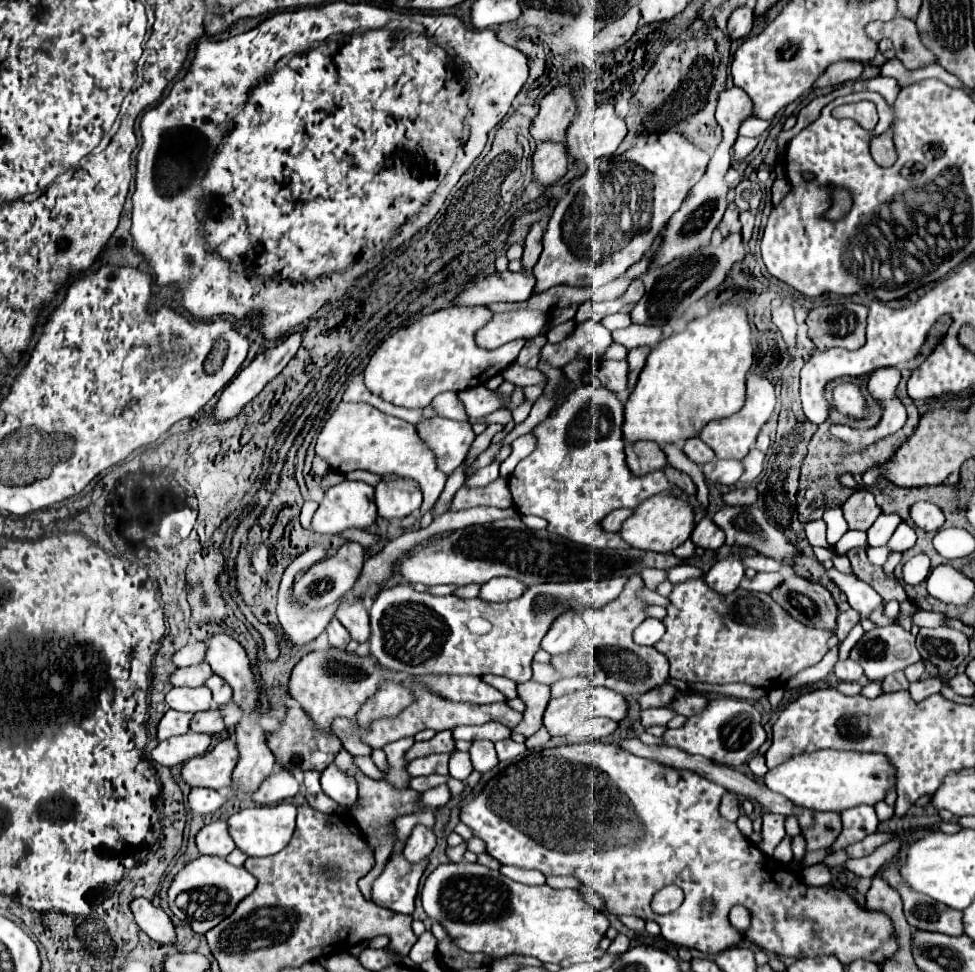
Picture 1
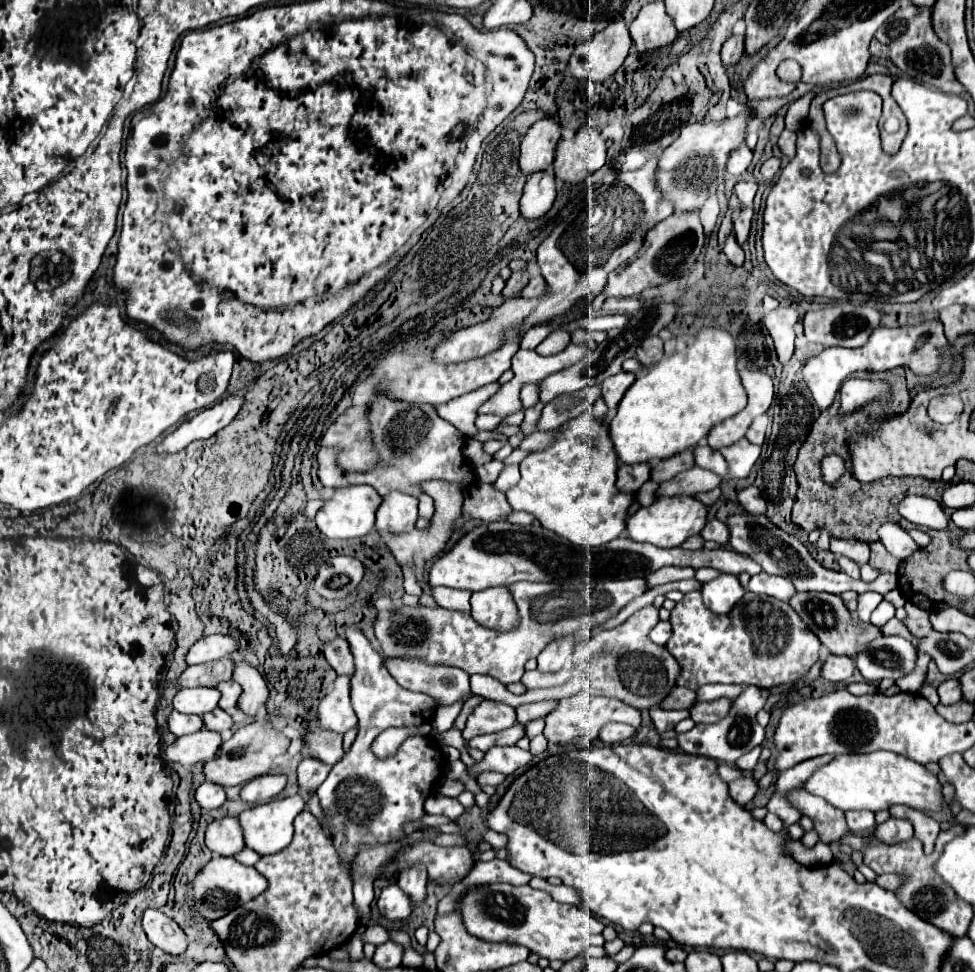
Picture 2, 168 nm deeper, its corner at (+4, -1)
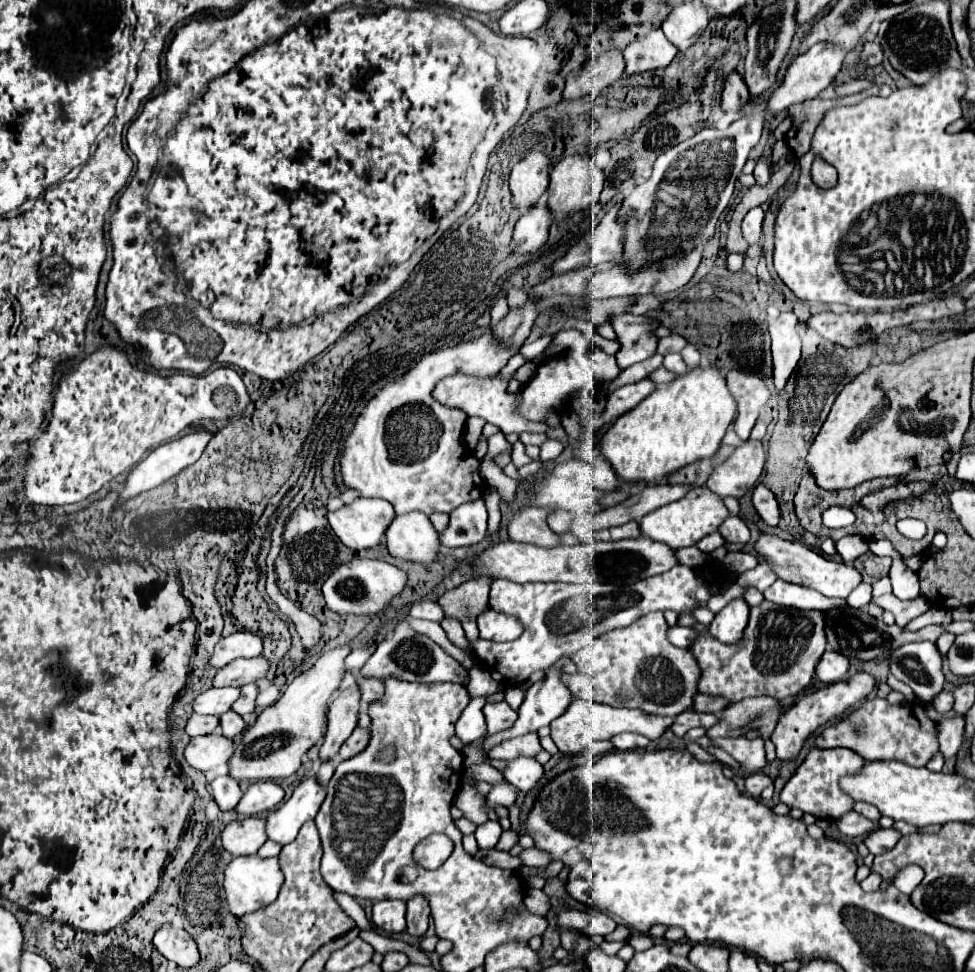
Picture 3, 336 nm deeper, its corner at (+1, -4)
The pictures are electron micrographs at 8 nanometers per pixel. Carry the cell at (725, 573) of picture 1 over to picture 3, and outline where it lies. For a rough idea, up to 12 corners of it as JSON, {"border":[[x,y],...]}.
{"border":[[731,599],[709,625],[723,643],[737,643],[749,605]]}

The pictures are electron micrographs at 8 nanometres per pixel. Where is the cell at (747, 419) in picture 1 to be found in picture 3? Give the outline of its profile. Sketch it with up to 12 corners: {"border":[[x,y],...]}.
{"border":[[727,371],[739,409],[733,429],[747,441],[771,397],[755,373]]}

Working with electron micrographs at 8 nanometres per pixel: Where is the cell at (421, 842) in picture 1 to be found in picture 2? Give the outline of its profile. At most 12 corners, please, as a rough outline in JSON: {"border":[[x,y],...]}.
{"border":[[410,866],[398,878],[412,908],[426,898],[426,872]]}

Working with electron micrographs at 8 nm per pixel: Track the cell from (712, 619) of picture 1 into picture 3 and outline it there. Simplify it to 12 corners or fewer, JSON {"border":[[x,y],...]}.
{"border":[[751,607],[743,637],[703,623],[699,693],[785,699],[825,653],[821,611]]}

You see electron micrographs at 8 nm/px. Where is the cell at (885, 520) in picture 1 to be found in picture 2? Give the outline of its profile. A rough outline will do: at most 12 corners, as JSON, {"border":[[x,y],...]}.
{"border":[[898,524],[880,526],[880,542],[898,560],[918,544]]}

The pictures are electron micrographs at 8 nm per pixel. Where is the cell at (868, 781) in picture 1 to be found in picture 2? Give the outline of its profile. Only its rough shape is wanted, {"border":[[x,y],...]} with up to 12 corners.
{"border":[[896,752],[836,756],[806,790],[840,810],[940,812],[938,776]]}

